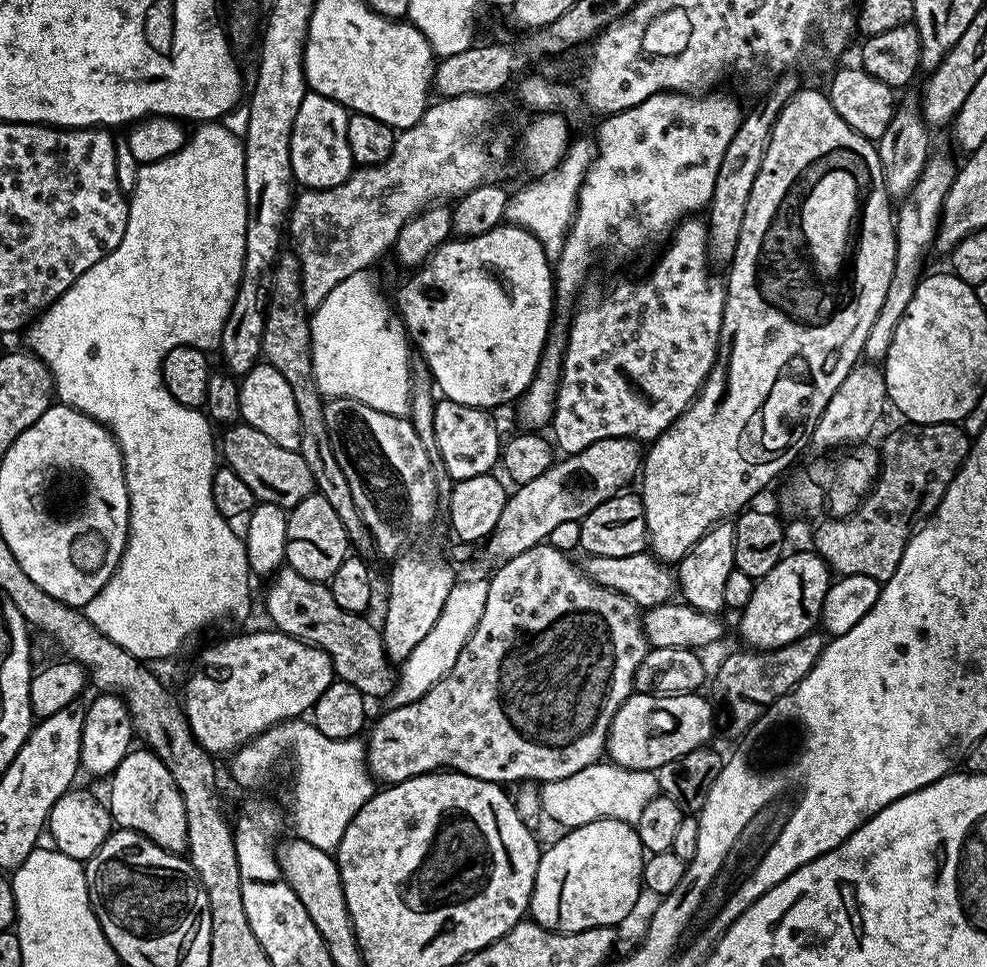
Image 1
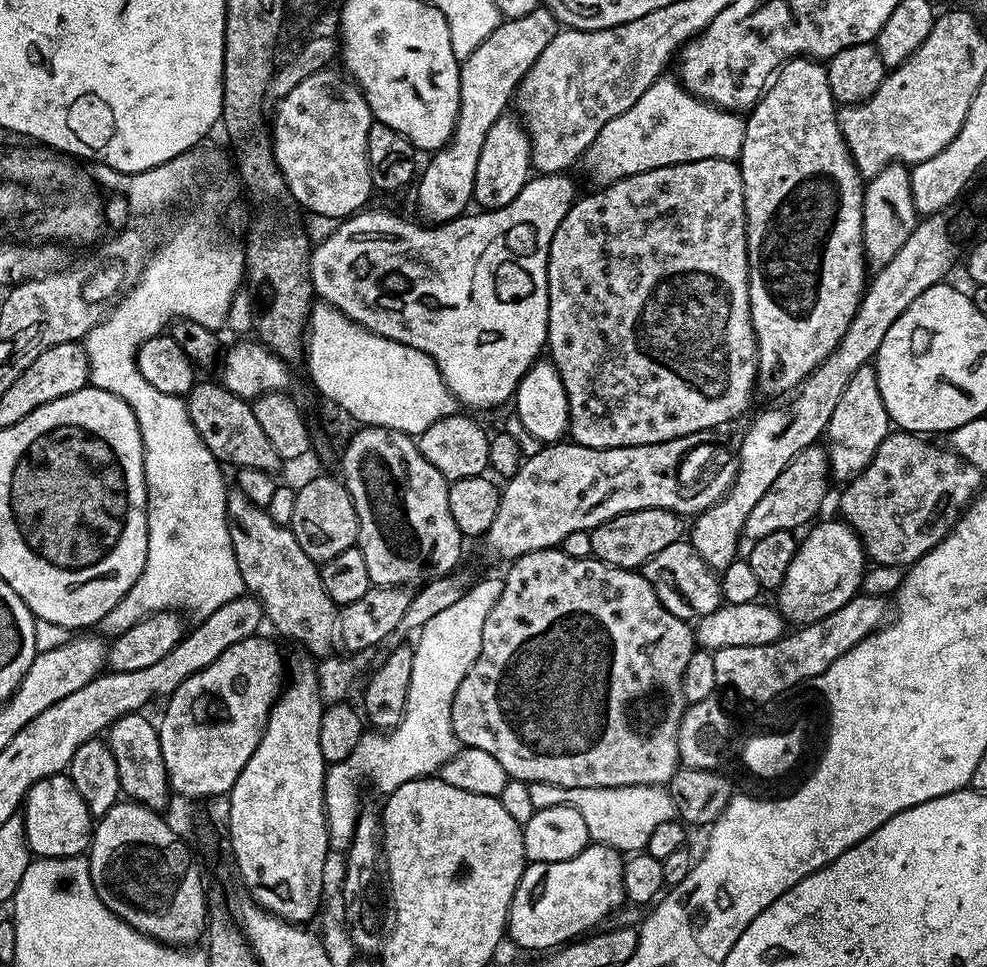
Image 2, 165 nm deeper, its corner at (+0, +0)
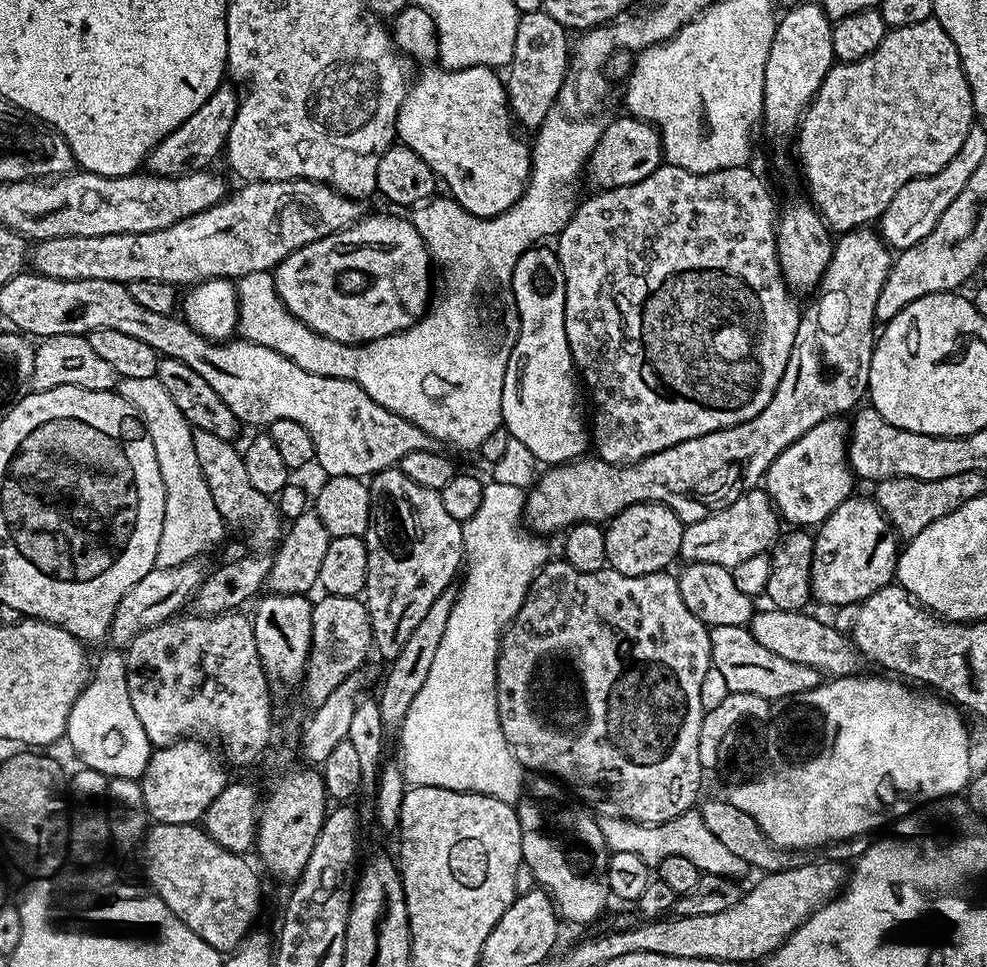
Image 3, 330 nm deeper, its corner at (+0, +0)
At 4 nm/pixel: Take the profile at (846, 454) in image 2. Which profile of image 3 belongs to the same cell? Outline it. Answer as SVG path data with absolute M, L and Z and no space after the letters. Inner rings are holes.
M831 416L829 420L818 422L818 426L810 429L807 436L786 446L786 450L774 458L764 475L762 487L785 525L818 526L853 495L854 477L848 466L849 435L849 421Z

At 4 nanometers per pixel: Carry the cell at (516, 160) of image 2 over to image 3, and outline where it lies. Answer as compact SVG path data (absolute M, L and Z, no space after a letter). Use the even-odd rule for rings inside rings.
M546 11L525 12L518 22L518 30L514 34L514 54L512 61L506 66L506 87L508 89L508 107L517 125L529 130L540 127L541 122L557 107L564 79L568 76L568 61L570 59L569 29L558 22L558 18L550 18Z

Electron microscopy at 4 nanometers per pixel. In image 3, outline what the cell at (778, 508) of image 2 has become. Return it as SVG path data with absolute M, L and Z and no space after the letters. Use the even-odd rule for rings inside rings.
M757 486L743 492L730 506L687 525L682 534L680 556L689 564L710 562L731 570L746 558L765 555L782 532L780 513L772 505L763 487Z

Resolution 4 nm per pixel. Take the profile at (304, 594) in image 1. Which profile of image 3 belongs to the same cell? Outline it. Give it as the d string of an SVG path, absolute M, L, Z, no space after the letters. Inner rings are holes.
M195 430L194 454L198 454L198 466L206 478L206 486L210 486L210 498L214 498L214 506L229 529L244 535L251 551L256 554L268 554L279 545L282 535L282 517L275 499L266 494L258 494L254 486L250 486L250 478L246 475L244 453L231 440L218 438L207 430Z

